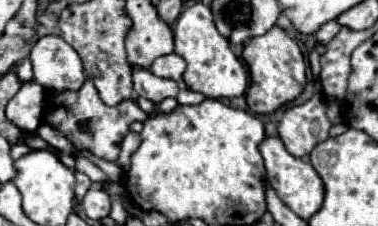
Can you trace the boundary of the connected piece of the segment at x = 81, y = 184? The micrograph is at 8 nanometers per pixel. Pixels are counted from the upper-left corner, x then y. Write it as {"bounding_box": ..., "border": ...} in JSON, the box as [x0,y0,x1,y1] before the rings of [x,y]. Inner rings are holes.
{"bounding_box":[74,172,92,200],"border":[[[76,172],[74,176],[76,176],[76,200],[82,200],[82,196],[88,192],[88,188],[92,186],[92,182],[90,182],[90,178],[88,178],[86,174],[82,174],[82,172]]]}

